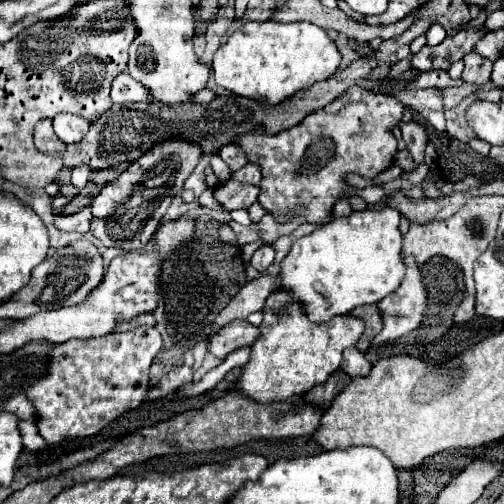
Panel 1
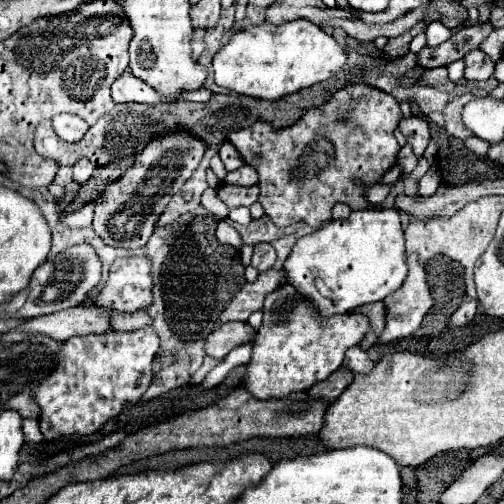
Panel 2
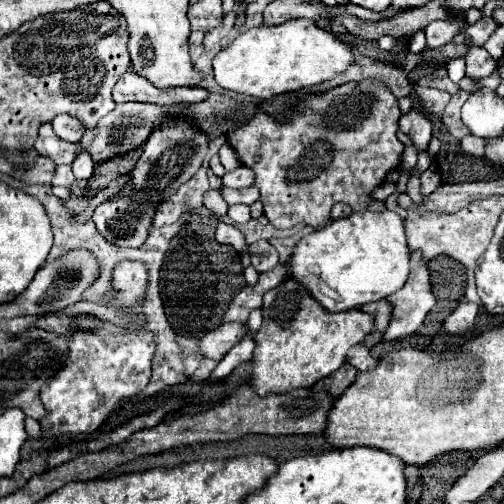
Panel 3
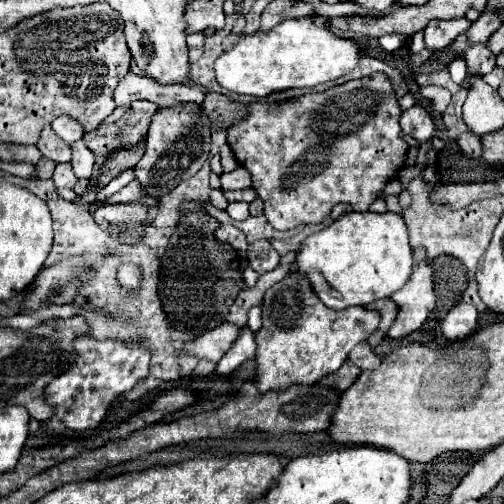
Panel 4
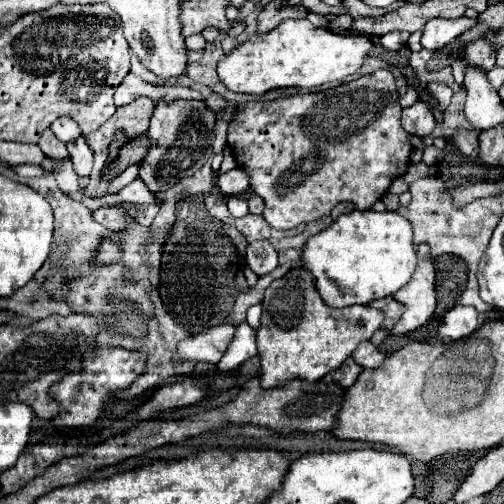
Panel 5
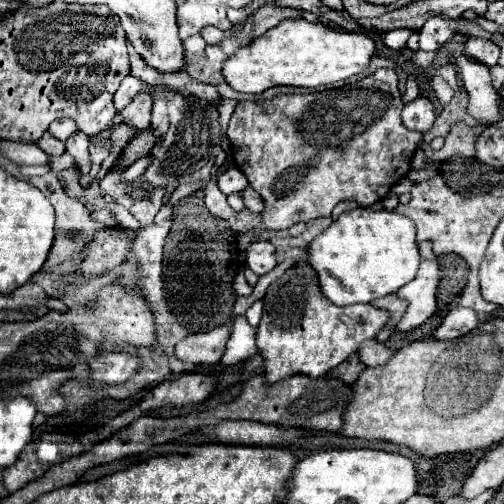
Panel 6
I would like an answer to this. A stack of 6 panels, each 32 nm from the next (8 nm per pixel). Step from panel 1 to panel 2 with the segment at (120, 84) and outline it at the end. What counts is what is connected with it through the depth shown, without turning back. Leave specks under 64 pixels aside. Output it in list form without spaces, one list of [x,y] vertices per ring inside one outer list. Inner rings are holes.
[[[124,72],[112,84],[112,100],[114,102],[164,102],[156,90],[152,90],[146,82],[134,78],[130,72]]]

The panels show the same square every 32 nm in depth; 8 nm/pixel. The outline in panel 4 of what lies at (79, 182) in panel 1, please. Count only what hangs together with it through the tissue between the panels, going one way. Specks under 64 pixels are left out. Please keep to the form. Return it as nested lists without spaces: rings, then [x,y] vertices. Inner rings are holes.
[[[78,140],[78,142],[72,144],[72,154],[74,154],[72,168],[74,168],[76,178],[90,178],[92,176],[92,166],[94,166],[94,156],[84,146],[82,140]]]

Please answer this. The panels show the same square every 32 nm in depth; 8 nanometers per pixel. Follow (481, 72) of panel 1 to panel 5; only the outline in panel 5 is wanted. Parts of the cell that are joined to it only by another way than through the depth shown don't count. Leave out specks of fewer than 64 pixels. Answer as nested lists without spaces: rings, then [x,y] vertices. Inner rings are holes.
[[[476,40],[466,46],[464,60],[468,60],[468,64],[474,68],[490,72],[492,66],[496,64],[496,52],[488,40]]]

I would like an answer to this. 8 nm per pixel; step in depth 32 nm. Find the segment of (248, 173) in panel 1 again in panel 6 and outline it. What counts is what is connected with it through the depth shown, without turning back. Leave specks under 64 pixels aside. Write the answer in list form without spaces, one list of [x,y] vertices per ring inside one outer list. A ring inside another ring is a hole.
[[[230,168],[230,170],[226,170],[224,174],[218,176],[218,188],[220,188],[224,194],[242,192],[246,186],[248,186],[248,180],[246,180],[244,172],[238,170],[238,168]]]

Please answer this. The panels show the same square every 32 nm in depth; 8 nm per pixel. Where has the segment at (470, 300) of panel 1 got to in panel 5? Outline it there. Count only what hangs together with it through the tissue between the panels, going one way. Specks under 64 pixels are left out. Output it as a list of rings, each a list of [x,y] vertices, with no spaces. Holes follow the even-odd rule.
[[[454,306],[438,328],[440,340],[458,340],[470,336],[478,328],[478,312],[470,306]]]

